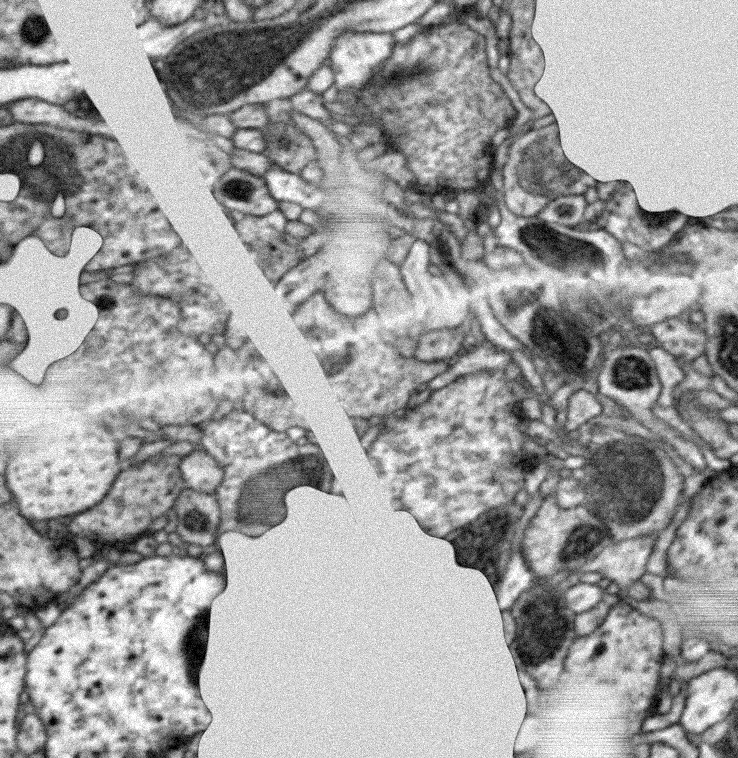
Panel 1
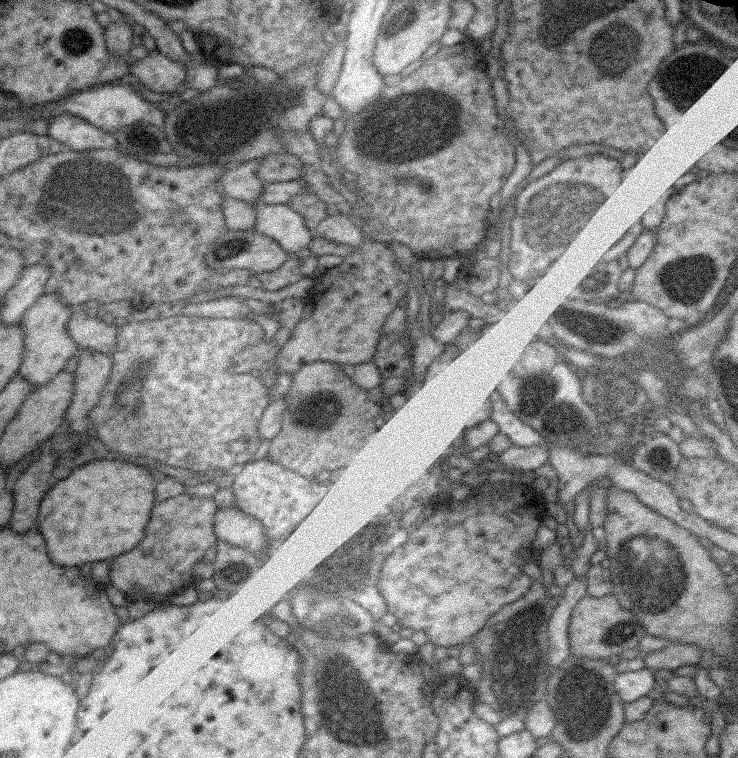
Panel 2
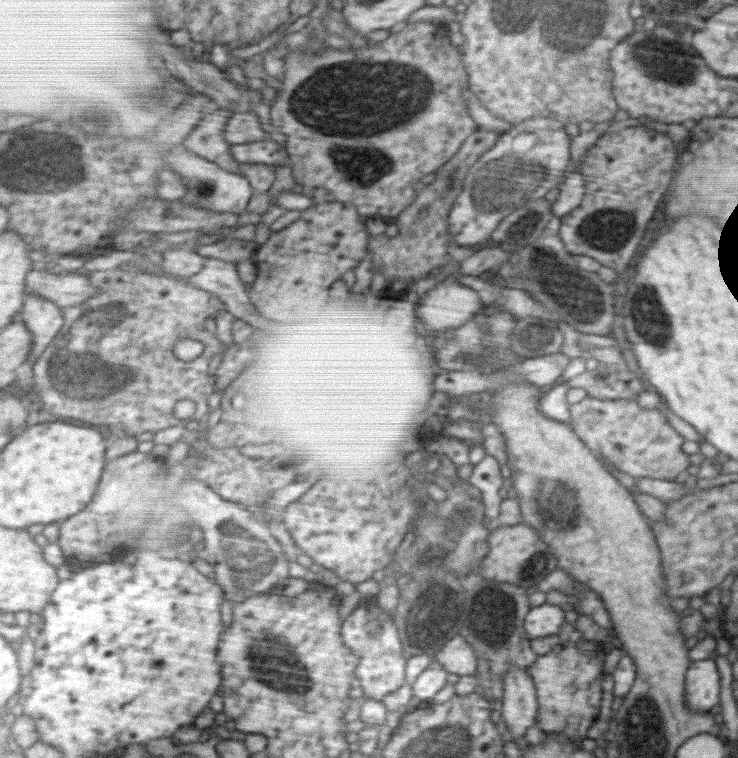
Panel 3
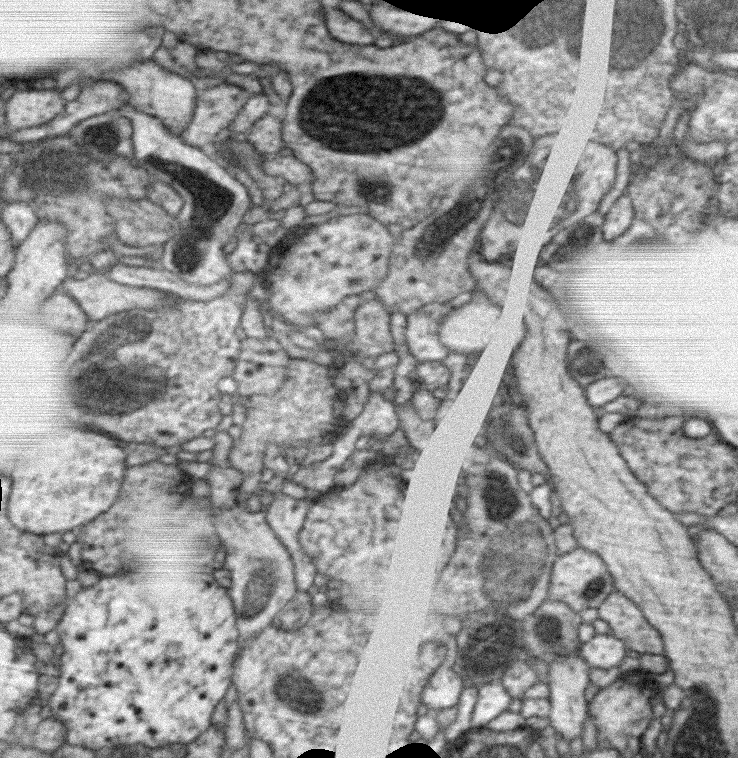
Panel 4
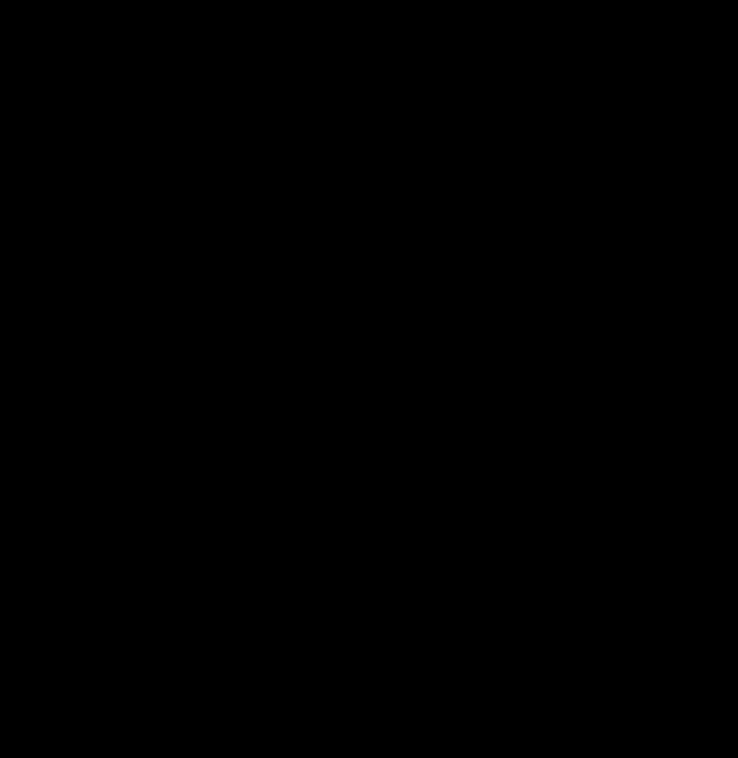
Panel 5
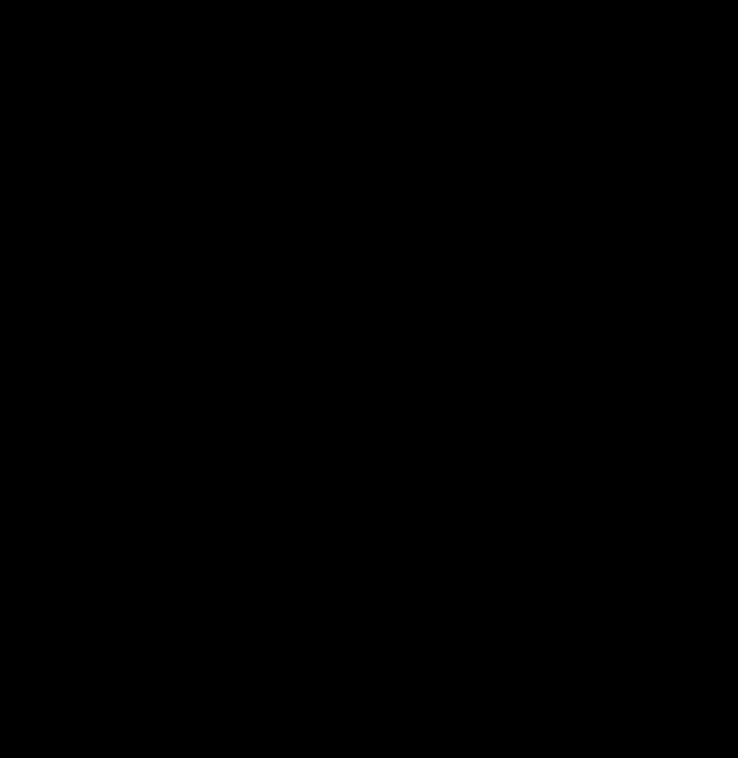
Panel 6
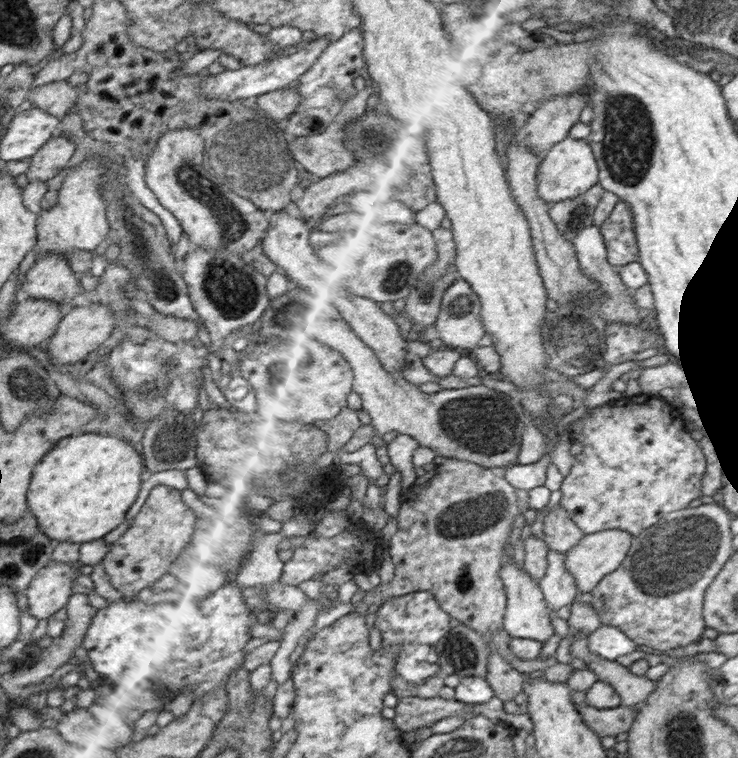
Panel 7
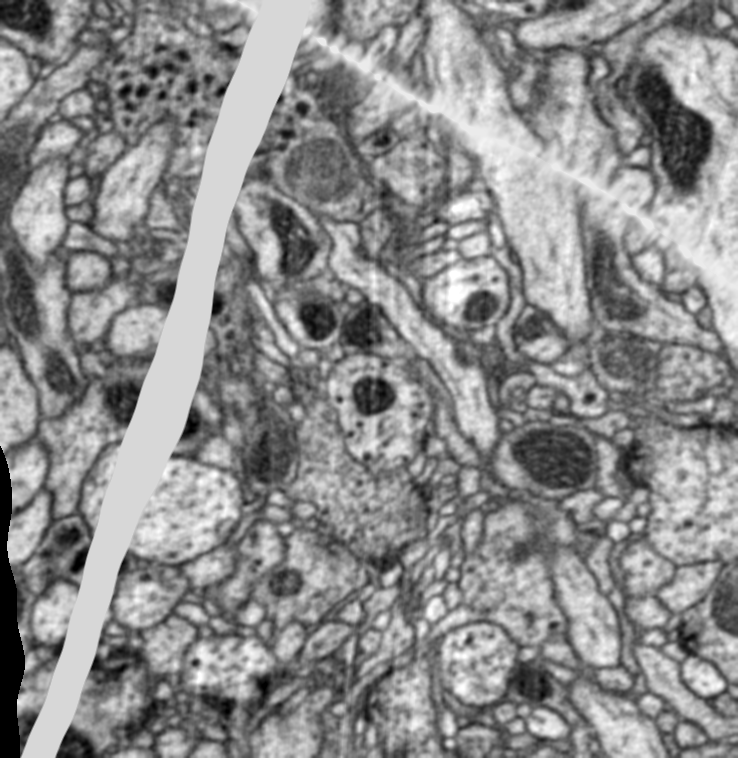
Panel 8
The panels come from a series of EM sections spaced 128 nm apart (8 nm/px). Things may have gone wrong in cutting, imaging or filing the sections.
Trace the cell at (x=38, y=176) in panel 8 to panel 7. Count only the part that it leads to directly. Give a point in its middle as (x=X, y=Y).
(x=4, y=231)

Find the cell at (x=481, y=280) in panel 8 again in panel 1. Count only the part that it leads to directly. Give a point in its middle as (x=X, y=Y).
(x=342, y=270)

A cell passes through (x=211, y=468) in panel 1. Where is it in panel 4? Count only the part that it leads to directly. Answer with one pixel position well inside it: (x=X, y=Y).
(x=262, y=581)

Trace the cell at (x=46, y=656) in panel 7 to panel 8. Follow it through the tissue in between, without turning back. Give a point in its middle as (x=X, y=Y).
(x=166, y=644)

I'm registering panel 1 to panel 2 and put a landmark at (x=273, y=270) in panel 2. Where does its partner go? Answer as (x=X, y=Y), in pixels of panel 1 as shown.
(x=262, y=214)

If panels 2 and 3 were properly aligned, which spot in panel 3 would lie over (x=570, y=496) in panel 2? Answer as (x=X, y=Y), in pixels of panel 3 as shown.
(x=481, y=427)

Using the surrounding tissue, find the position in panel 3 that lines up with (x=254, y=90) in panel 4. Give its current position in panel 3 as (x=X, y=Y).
(x=239, y=82)

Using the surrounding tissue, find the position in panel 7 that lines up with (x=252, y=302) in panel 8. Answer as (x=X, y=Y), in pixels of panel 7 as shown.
(x=173, y=283)

